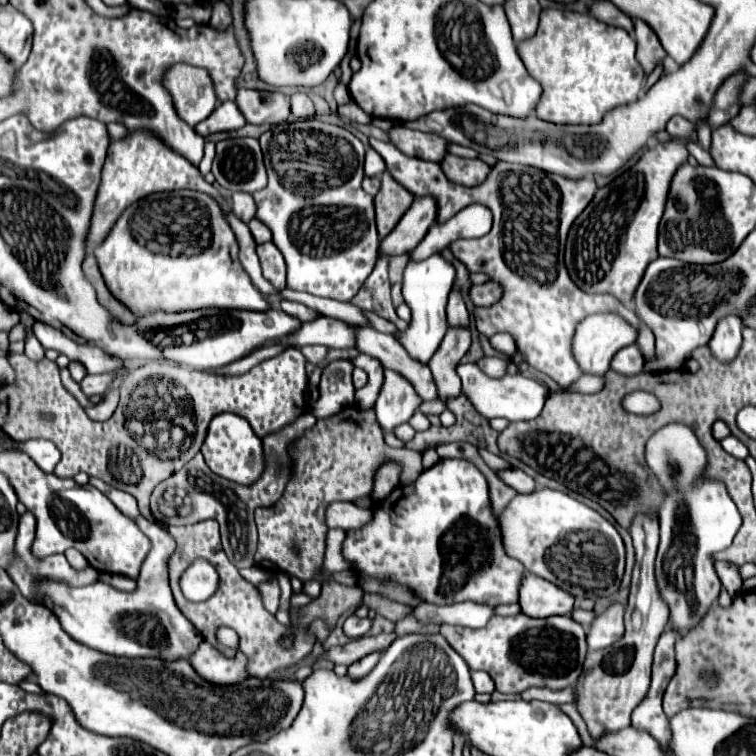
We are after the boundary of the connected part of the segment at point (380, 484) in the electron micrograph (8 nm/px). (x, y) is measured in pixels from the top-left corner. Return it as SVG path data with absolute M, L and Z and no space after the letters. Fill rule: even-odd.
M395 461L381 463L373 477L373 493L371 493L373 501L385 499L385 495L389 495L389 491L393 491L399 485L399 477L401 477L399 463L395 463Z

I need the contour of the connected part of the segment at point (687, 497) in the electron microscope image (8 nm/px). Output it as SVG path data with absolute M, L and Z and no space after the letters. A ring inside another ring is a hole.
M671 423L671 425L665 425L663 429L659 429L647 443L645 459L647 459L647 465L651 467L651 471L655 473L655 477L659 479L661 487L667 491L667 499L663 501L661 511L659 511L661 543L659 543L657 559L655 559L657 587L659 587L661 599L669 607L669 625L679 633L679 637L683 637L687 631L691 631L693 627L699 625L699 621L705 617L709 607L718 600L722 586L715 573L711 553L723 551L731 545L735 533L741 527L741 515L739 515L735 503L731 501L729 493L725 491L725 485L717 483L717 481L707 481L707 477L703 475L707 457L705 457L701 443L697 441L697 437L693 435L693 431L689 427Z

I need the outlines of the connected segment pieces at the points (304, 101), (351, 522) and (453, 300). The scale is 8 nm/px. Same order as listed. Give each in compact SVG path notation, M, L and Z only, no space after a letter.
M295 93L295 95L291 95L291 113L297 119L307 119L307 117L313 117L315 115L313 103L307 97L307 93Z
M331 503L325 511L327 527L343 527L349 531L351 527L363 527L371 519L369 509L359 509L353 503Z
M453 291L449 295L449 303L447 303L447 325L449 327L469 327L471 325L465 301L461 299L461 295L457 291Z

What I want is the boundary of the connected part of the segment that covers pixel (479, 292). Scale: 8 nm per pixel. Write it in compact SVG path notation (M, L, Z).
M487 281L483 285L473 285L471 291L469 291L471 301L477 307L489 307L489 305L493 305L495 301L499 301L501 293L503 291L501 291L499 283L493 283L493 281Z

